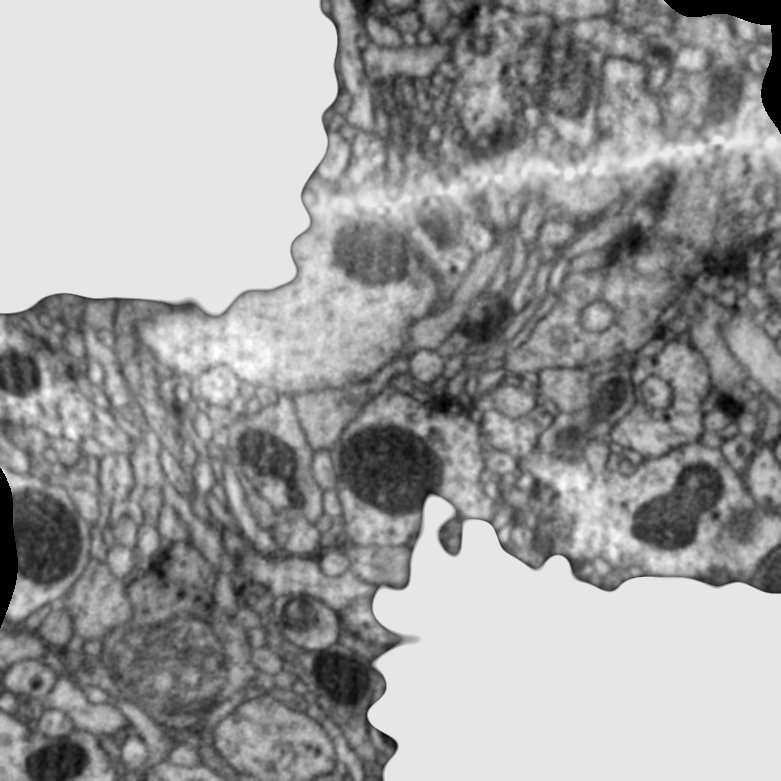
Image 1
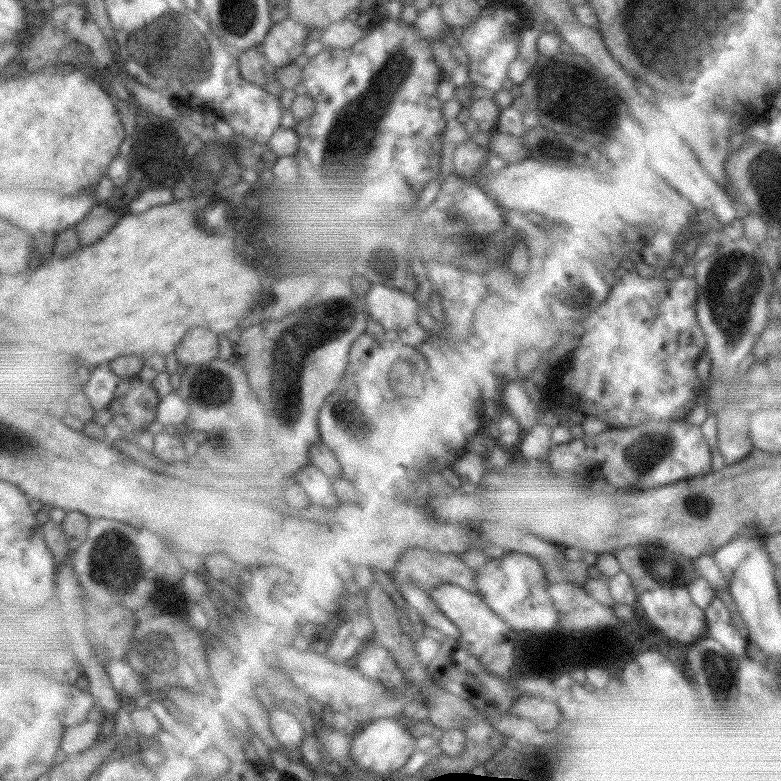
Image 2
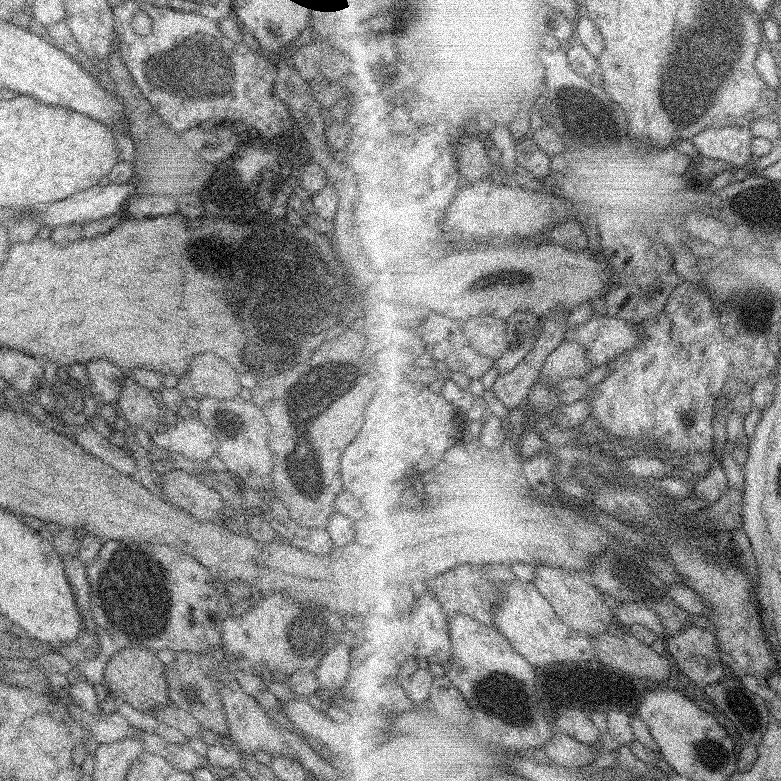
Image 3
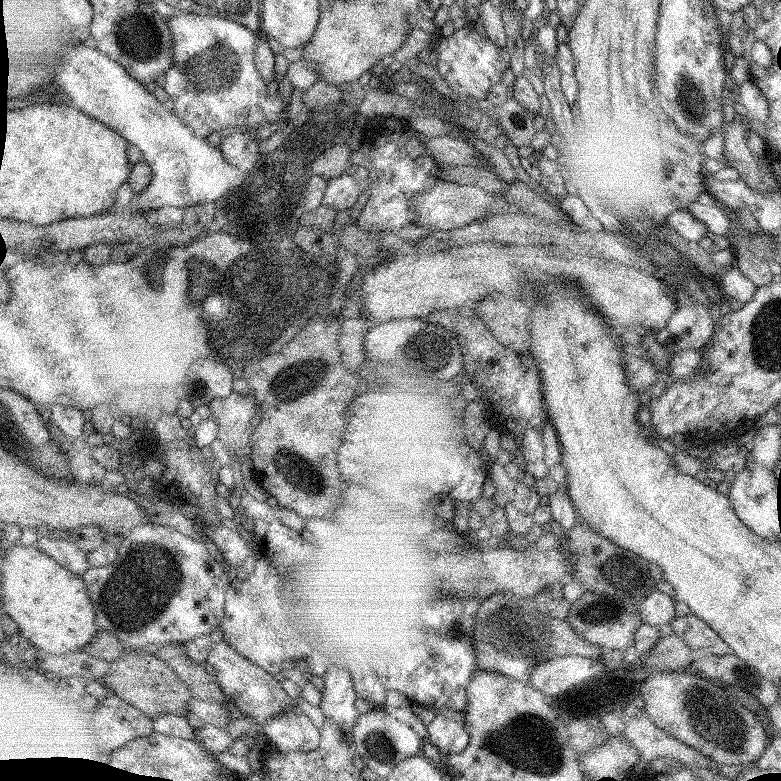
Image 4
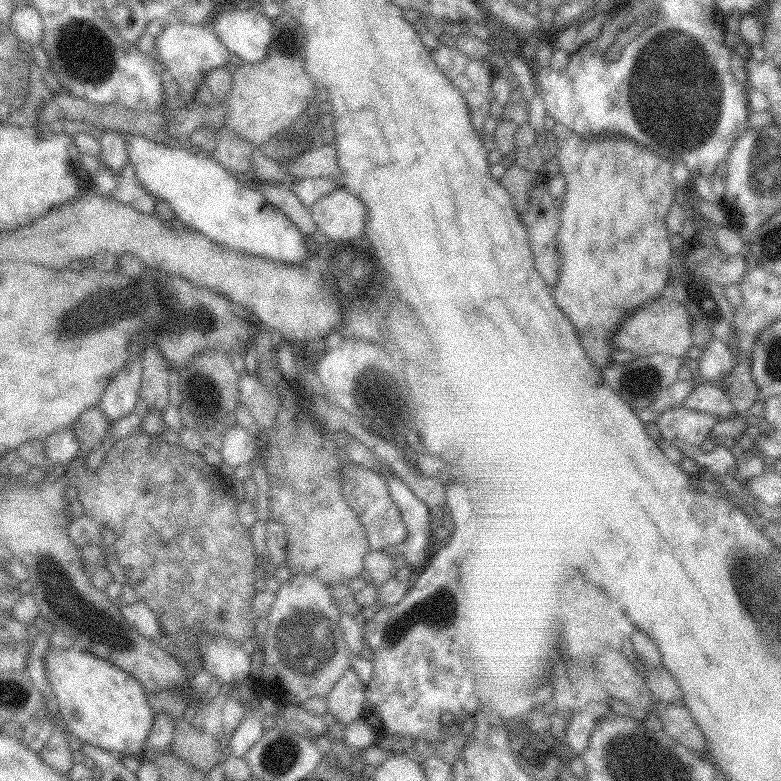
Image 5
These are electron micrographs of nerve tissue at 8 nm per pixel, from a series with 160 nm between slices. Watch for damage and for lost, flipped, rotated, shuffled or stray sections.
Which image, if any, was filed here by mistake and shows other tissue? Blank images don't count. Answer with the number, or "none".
none

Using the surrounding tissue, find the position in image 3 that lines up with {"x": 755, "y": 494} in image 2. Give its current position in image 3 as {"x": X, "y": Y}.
{"x": 780, "y": 547}

